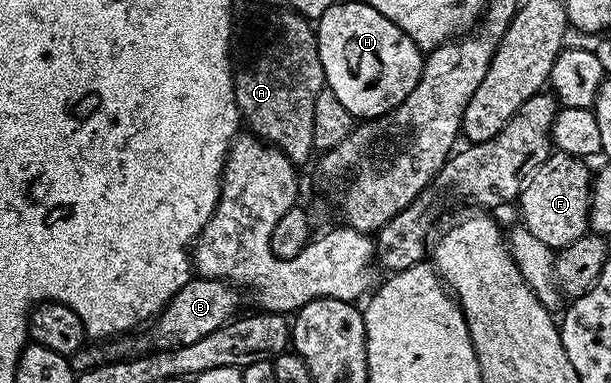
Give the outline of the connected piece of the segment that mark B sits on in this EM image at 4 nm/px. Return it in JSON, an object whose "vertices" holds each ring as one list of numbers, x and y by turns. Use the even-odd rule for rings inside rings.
{"vertices":[[190,278,157,313,151,324,153,336,157,340,162,340,165,343,162,345,165,346,199,342,199,338,207,338,211,330,219,330,219,326,229,323,238,315,240,295,242,296,242,293,234,285,226,284,224,280]]}

